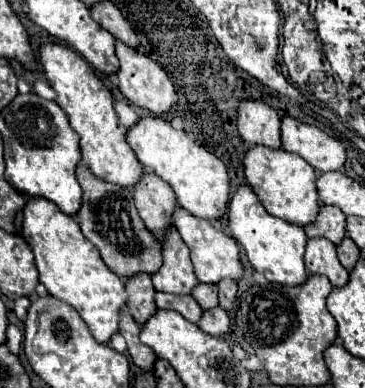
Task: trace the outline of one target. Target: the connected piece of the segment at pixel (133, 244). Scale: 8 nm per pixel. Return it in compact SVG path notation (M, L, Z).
M78 164L76 178L82 186L82 206L76 212L78 226L86 240L90 240L98 248L102 260L110 266L110 270L114 270L120 278L128 278L138 272L154 274L160 268L160 246L156 246L144 222L140 222L140 216L132 202L132 192L128 188L120 188L96 178L84 164Z

